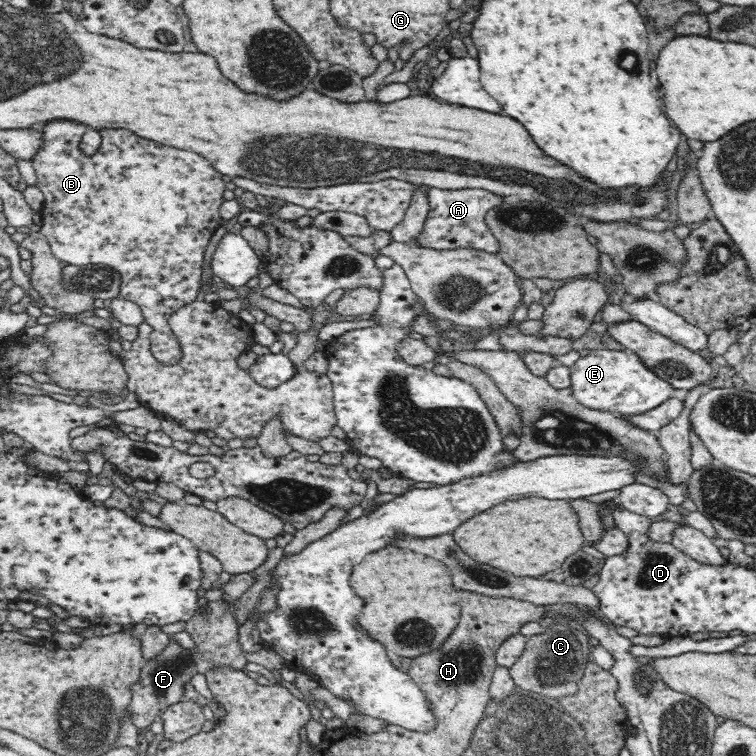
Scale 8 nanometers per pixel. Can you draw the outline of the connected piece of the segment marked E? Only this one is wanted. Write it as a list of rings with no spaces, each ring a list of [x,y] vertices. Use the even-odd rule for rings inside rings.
[[[593,350],[570,366],[572,397],[587,409],[628,418],[644,414],[670,398],[669,382],[654,374],[633,350]]]

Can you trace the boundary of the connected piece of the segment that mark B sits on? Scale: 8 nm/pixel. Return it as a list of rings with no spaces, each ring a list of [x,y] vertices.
[[[68,120],[46,122],[44,128],[42,128],[40,148],[38,148],[38,152],[34,154],[34,158],[31,160],[34,172],[36,173],[36,186],[42,191],[45,198],[41,210],[42,225],[39,226],[39,231],[46,236],[46,240],[57,260],[73,266],[104,264],[120,273],[123,280],[121,297],[136,303],[142,309],[145,322],[152,327],[152,332],[150,332],[150,353],[163,365],[167,367],[174,366],[180,362],[183,357],[183,352],[181,351],[177,336],[172,332],[169,325],[166,325],[166,320],[168,320],[168,316],[172,314],[172,311],[180,306],[184,306],[186,302],[192,302],[198,298],[198,288],[200,288],[203,273],[204,252],[206,252],[206,246],[208,246],[214,230],[223,221],[218,211],[220,204],[223,202],[222,194],[224,194],[225,183],[222,180],[223,174],[218,174],[210,166],[208,160],[204,160],[202,156],[198,156],[194,152],[180,154],[182,150],[176,150],[176,148],[166,148],[166,146],[164,148],[158,148],[158,146],[154,146],[154,142],[150,142],[146,138],[140,138],[134,132],[124,130],[124,128],[120,128],[120,130],[118,128],[98,130],[101,137],[100,146],[98,146],[98,150],[94,150],[94,154],[86,154],[80,147],[80,141],[82,140],[82,136],[86,134],[86,130],[88,130],[86,124],[72,122],[72,120],[70,122]]]

